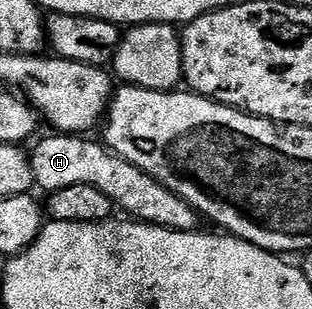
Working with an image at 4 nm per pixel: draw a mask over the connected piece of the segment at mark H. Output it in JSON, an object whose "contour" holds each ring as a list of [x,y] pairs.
{"contour":[[[51,133],[51,138],[46,138],[35,150],[32,150],[31,162],[33,164],[34,181],[37,189],[45,192],[53,192],[60,188],[72,188],[72,184],[92,184],[92,188],[97,188],[108,196],[108,200],[113,202],[119,211],[123,210],[123,215],[139,222],[148,222],[152,226],[165,226],[168,230],[180,230],[183,232],[194,232],[199,229],[200,215],[193,210],[176,192],[172,192],[162,182],[157,182],[152,176],[148,176],[136,164],[124,160],[119,154],[114,153],[109,146],[101,141],[93,142],[93,137],[79,136],[76,134]]]}

